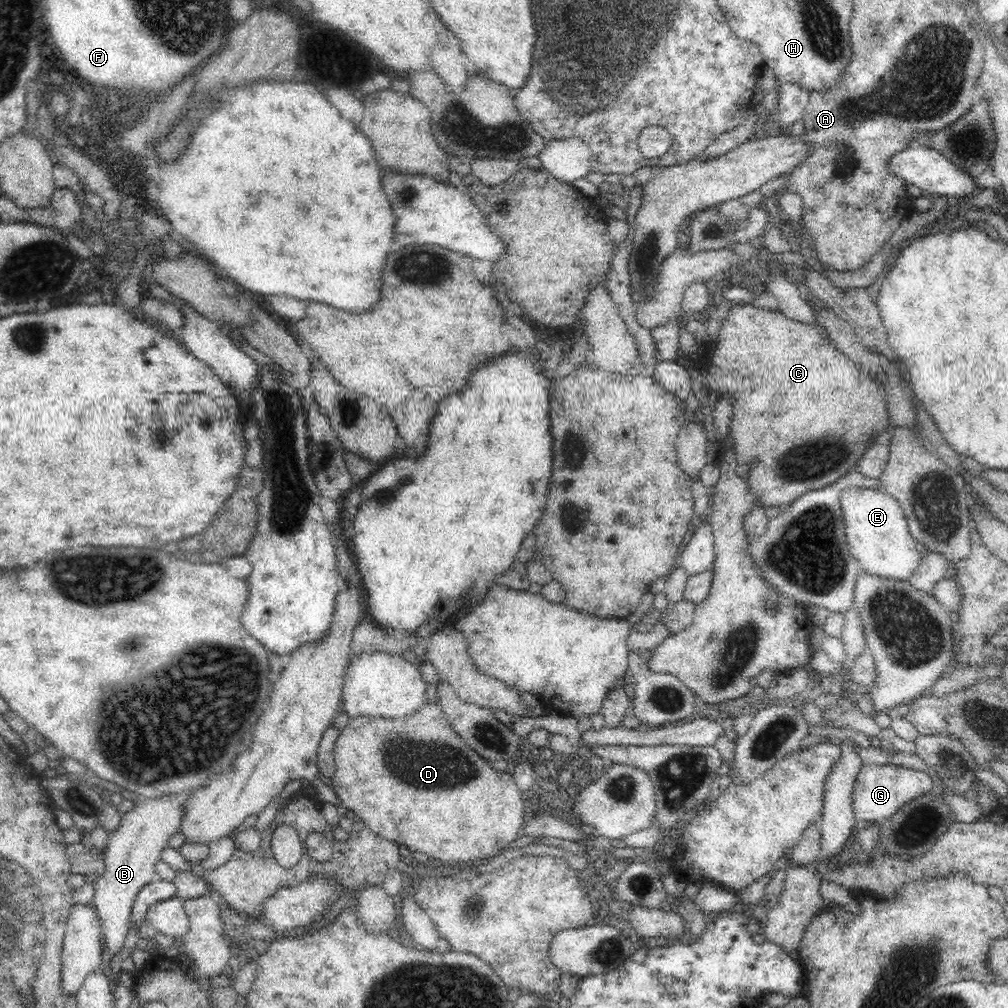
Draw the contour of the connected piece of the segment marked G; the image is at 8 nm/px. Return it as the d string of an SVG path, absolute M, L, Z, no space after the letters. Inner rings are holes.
M861 765L853 793L855 818L864 822L878 823L894 816L906 803L934 790L932 775L892 765Z

